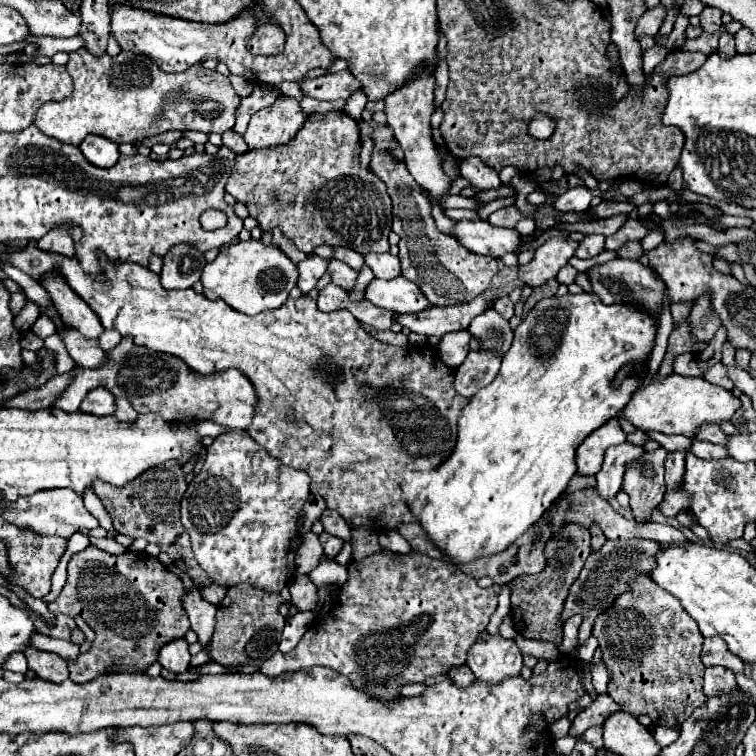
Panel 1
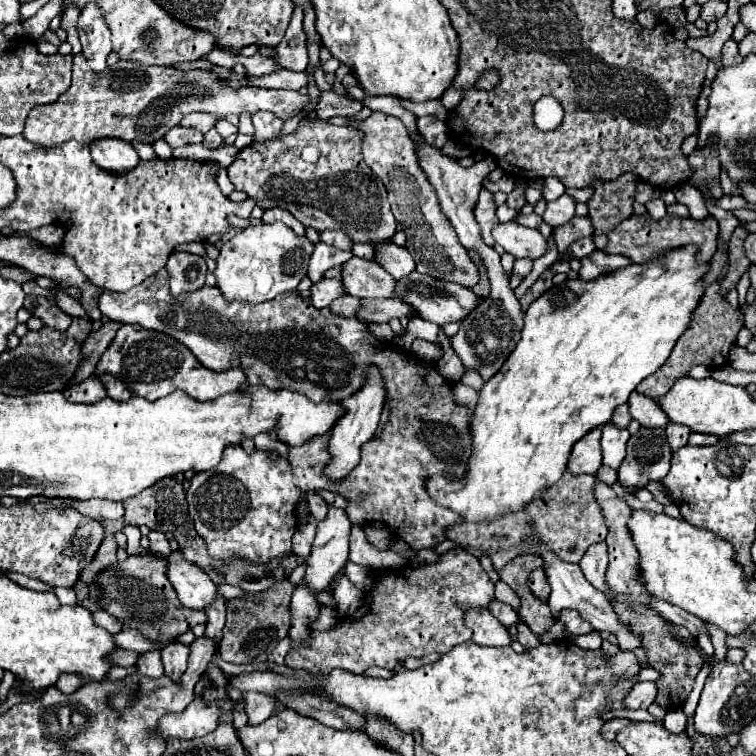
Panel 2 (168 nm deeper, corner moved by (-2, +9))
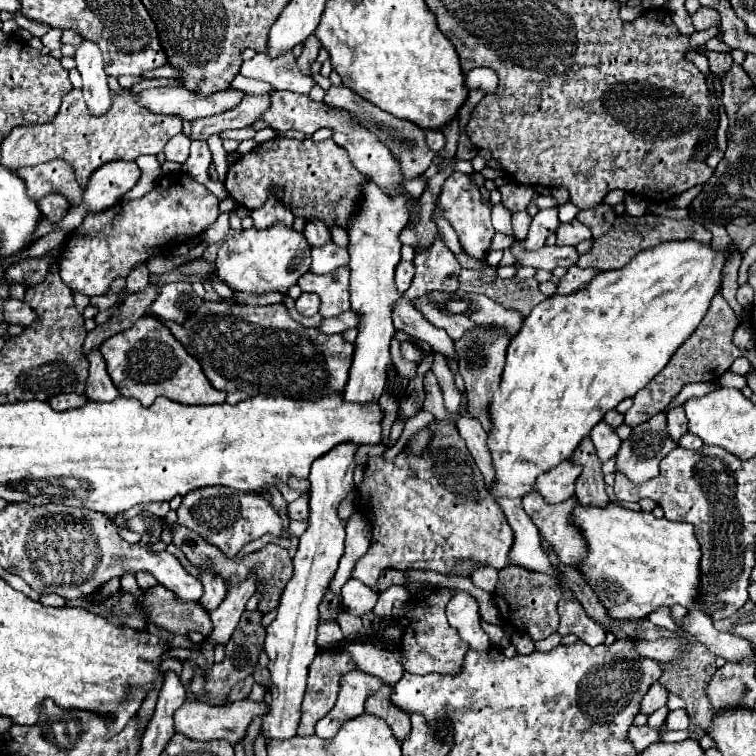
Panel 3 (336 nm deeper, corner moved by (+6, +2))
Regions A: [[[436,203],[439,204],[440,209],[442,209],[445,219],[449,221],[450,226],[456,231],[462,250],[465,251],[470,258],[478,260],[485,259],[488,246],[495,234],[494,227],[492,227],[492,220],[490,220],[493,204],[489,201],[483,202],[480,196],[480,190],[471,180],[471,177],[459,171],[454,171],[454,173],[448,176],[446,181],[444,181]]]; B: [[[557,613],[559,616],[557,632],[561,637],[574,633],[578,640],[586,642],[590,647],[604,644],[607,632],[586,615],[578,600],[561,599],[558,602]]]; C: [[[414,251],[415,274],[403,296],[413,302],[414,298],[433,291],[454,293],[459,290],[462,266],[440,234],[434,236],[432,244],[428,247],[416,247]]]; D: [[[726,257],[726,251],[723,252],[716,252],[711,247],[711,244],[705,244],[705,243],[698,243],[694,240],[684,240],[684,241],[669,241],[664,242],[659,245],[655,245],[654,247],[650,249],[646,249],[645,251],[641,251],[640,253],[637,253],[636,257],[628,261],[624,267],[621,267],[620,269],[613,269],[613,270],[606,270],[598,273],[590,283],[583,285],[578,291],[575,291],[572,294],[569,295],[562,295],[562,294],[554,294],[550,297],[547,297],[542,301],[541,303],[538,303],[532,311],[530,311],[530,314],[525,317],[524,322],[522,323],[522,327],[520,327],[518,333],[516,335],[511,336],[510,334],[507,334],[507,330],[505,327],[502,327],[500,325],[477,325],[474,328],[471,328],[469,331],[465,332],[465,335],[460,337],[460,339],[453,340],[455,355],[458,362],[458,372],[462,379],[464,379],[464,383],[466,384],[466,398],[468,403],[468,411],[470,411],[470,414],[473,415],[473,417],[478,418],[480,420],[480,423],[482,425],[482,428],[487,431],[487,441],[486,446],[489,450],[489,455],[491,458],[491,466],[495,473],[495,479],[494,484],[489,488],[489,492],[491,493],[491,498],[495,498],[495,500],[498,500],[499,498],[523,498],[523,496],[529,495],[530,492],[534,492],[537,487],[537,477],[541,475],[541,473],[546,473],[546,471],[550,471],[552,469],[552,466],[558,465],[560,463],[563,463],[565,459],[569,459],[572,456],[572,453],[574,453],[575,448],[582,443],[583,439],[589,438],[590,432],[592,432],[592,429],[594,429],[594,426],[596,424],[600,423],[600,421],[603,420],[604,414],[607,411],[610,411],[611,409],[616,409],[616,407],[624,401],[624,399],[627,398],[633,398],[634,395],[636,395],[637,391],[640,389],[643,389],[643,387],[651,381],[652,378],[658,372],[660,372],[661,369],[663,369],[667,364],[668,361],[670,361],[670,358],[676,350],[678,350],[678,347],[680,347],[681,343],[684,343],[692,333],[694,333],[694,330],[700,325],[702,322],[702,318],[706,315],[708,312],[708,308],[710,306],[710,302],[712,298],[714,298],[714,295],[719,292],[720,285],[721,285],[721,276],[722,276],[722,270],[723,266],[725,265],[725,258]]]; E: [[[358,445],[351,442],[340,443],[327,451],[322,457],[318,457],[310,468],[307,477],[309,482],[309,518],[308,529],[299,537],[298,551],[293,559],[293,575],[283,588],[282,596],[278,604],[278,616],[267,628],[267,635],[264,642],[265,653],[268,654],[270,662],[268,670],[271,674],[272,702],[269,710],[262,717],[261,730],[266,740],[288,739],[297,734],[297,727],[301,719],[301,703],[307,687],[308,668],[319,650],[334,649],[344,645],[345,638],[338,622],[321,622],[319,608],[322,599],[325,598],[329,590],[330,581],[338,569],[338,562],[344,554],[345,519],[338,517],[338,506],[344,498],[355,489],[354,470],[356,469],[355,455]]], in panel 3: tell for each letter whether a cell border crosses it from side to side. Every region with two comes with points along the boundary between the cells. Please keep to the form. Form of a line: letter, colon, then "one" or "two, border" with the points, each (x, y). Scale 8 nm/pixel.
A: one
B: one
C: one
D: two, border (511, 336), (497, 389), (489, 400), (489, 432)
E: two, border (320, 621), (316, 629), (316, 643), (319, 649)

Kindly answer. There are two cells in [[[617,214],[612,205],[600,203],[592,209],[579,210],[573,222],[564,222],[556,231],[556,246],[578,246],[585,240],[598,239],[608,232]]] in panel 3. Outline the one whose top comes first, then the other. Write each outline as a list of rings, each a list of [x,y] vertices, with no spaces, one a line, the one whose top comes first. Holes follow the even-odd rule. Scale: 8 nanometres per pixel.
[[[600,203],[592,209],[579,210],[575,218],[590,229],[593,239],[598,239],[612,228],[616,216],[612,205]]]
[[[576,218],[573,222],[564,222],[556,231],[556,246],[578,246],[585,240],[593,240],[590,229],[583,223],[579,223]]]

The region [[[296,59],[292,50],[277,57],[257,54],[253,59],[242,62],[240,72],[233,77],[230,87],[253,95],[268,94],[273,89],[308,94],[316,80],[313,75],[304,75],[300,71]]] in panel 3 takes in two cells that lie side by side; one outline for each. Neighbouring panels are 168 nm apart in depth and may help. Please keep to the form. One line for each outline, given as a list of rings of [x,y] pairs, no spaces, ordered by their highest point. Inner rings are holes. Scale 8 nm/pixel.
[[[292,50],[282,52],[277,57],[260,53],[249,61],[243,61],[239,74],[249,79],[264,81],[273,89],[308,94],[316,80],[313,75],[304,75],[300,71],[296,59]]]
[[[236,74],[233,77],[232,82],[230,82],[230,87],[244,90],[246,94],[253,95],[268,94],[270,91],[273,91],[273,87],[266,82],[249,79],[240,74]]]

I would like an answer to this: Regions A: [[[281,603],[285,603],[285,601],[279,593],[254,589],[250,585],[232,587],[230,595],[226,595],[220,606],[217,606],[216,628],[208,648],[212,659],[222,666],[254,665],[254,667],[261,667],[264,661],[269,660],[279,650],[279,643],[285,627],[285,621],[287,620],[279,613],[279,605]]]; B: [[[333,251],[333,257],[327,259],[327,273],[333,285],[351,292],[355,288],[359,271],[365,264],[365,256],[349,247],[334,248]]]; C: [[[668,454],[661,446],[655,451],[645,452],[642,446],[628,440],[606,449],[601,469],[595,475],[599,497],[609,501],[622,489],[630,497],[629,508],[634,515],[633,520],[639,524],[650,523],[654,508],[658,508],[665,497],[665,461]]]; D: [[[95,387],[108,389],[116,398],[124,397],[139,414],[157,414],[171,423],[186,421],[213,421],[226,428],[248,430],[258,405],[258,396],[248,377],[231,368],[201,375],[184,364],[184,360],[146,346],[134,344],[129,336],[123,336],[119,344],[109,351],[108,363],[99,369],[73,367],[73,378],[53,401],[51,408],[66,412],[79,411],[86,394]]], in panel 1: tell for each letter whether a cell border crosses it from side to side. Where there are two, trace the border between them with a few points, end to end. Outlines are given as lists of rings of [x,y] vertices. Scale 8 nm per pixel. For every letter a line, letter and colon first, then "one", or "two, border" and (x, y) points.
A: one
B: two, border (333, 257), (341, 260), (358, 272)
C: two, border (644, 451), (641, 456), (632, 460), (625, 467), (621, 488)
D: one

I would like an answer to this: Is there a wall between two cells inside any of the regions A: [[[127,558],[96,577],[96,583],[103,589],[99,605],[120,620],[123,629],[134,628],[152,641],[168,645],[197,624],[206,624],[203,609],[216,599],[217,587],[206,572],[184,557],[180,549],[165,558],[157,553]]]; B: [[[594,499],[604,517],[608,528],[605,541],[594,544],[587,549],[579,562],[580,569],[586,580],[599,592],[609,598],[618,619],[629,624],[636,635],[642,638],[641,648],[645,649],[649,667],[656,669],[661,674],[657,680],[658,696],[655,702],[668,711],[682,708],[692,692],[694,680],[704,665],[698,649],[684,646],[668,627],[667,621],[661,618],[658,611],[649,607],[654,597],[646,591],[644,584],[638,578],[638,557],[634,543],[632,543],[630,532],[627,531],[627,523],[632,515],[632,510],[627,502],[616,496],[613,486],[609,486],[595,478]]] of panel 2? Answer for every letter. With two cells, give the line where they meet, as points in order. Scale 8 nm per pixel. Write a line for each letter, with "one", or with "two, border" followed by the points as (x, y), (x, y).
A: two, border (165, 558), (165, 576), (173, 587), (178, 600), (184, 606), (202, 611)
B: two, border (605, 541), (608, 564), (604, 577), (607, 586), (614, 595), (613, 598), (609, 599)

